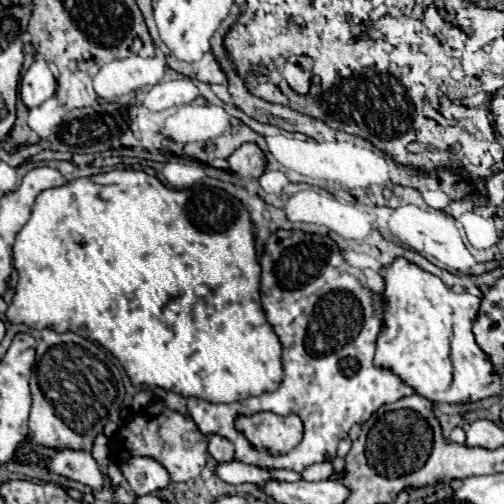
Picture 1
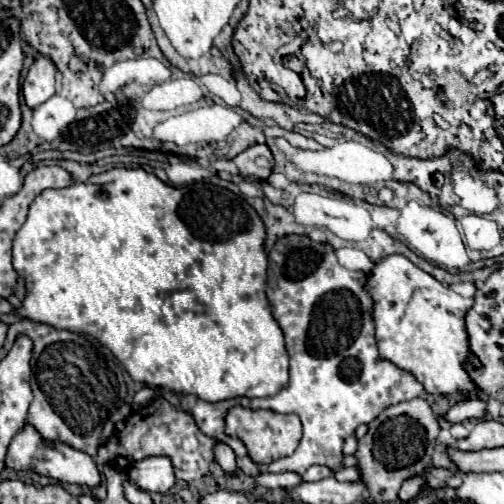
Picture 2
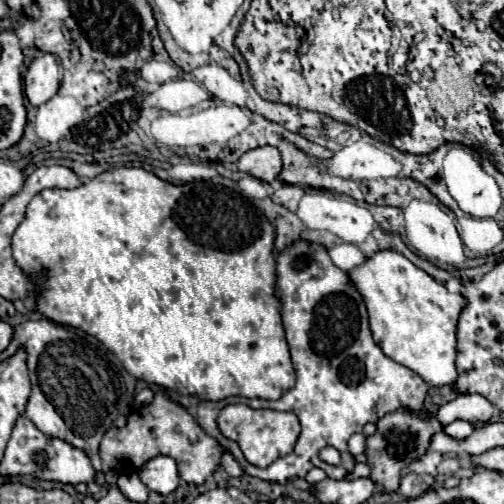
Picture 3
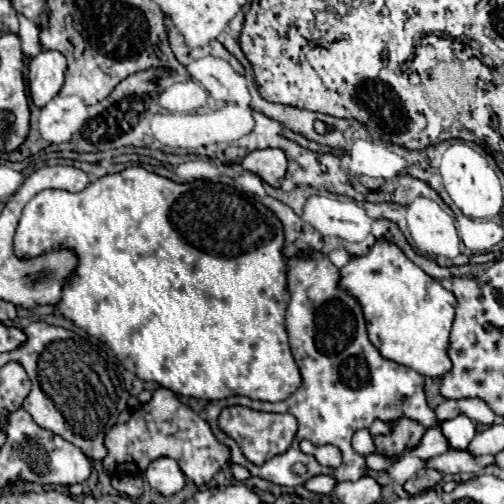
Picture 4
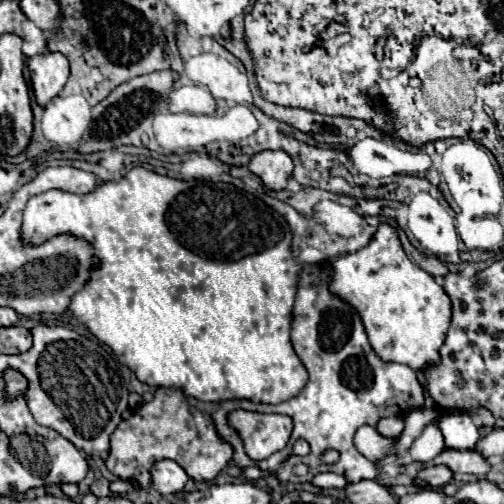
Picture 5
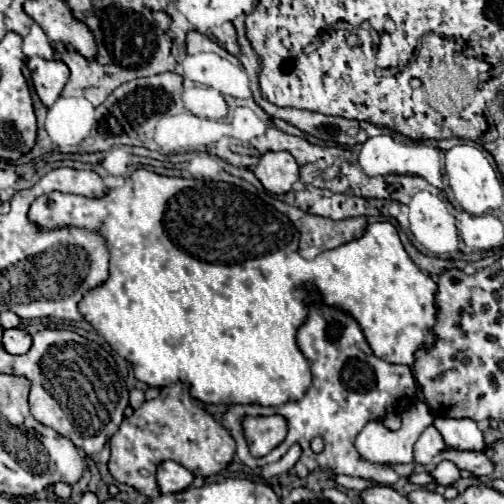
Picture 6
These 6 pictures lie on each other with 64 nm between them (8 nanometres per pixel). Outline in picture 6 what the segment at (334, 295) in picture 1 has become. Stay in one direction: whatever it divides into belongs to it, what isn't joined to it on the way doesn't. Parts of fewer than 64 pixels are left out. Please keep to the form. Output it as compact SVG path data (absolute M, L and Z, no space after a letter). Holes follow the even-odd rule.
M316 288L306 290L304 302L310 308L308 308L308 316L304 324L296 332L296 342L312 370L312 386L308 388L306 396L296 402L286 402L282 406L232 404L220 416L220 424L224 424L224 428L228 428L228 432L236 440L236 456L242 460L242 464L250 468L278 462L286 454L286 450L294 442L298 442L304 450L294 470L298 478L306 478L308 474L316 470L316 466L320 466L322 470L332 470L336 474L372 480L376 484L393 484L400 476L391 467L362 460L354 448L354 438L370 420L384 418L388 412L398 412L404 404L410 404L414 400L416 396L414 374L408 366L390 364L376 356L368 356L364 348L358 344L358 340L366 340L362 330L356 328L360 324L342 308L326 306ZM270 414L282 414L284 418L288 418L288 436L268 456L252 458L243 437L242 418L244 416L270 416ZM316 436L324 440L324 450L320 454L312 452L310 448L310 442Z

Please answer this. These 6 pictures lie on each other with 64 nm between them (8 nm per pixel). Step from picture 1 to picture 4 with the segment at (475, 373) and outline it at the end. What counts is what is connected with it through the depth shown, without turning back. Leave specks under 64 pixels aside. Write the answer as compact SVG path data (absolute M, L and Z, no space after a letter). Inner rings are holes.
M380 238L368 254L356 256L340 268L340 276L340 286L362 304L368 336L384 358L428 378L440 378L450 372L448 344L456 308L456 296L452 292L442 288L438 280L412 264L396 244L384 238Z

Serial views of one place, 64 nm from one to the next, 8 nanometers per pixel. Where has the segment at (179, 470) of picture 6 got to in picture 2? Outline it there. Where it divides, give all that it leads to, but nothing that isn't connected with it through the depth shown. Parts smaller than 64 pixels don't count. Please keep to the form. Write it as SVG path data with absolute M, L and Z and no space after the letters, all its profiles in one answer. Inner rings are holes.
M160 456L160 458L148 458L148 460L138 460L136 464L130 466L128 470L128 478L144 492L168 492L176 478L174 478L174 470L168 458Z

